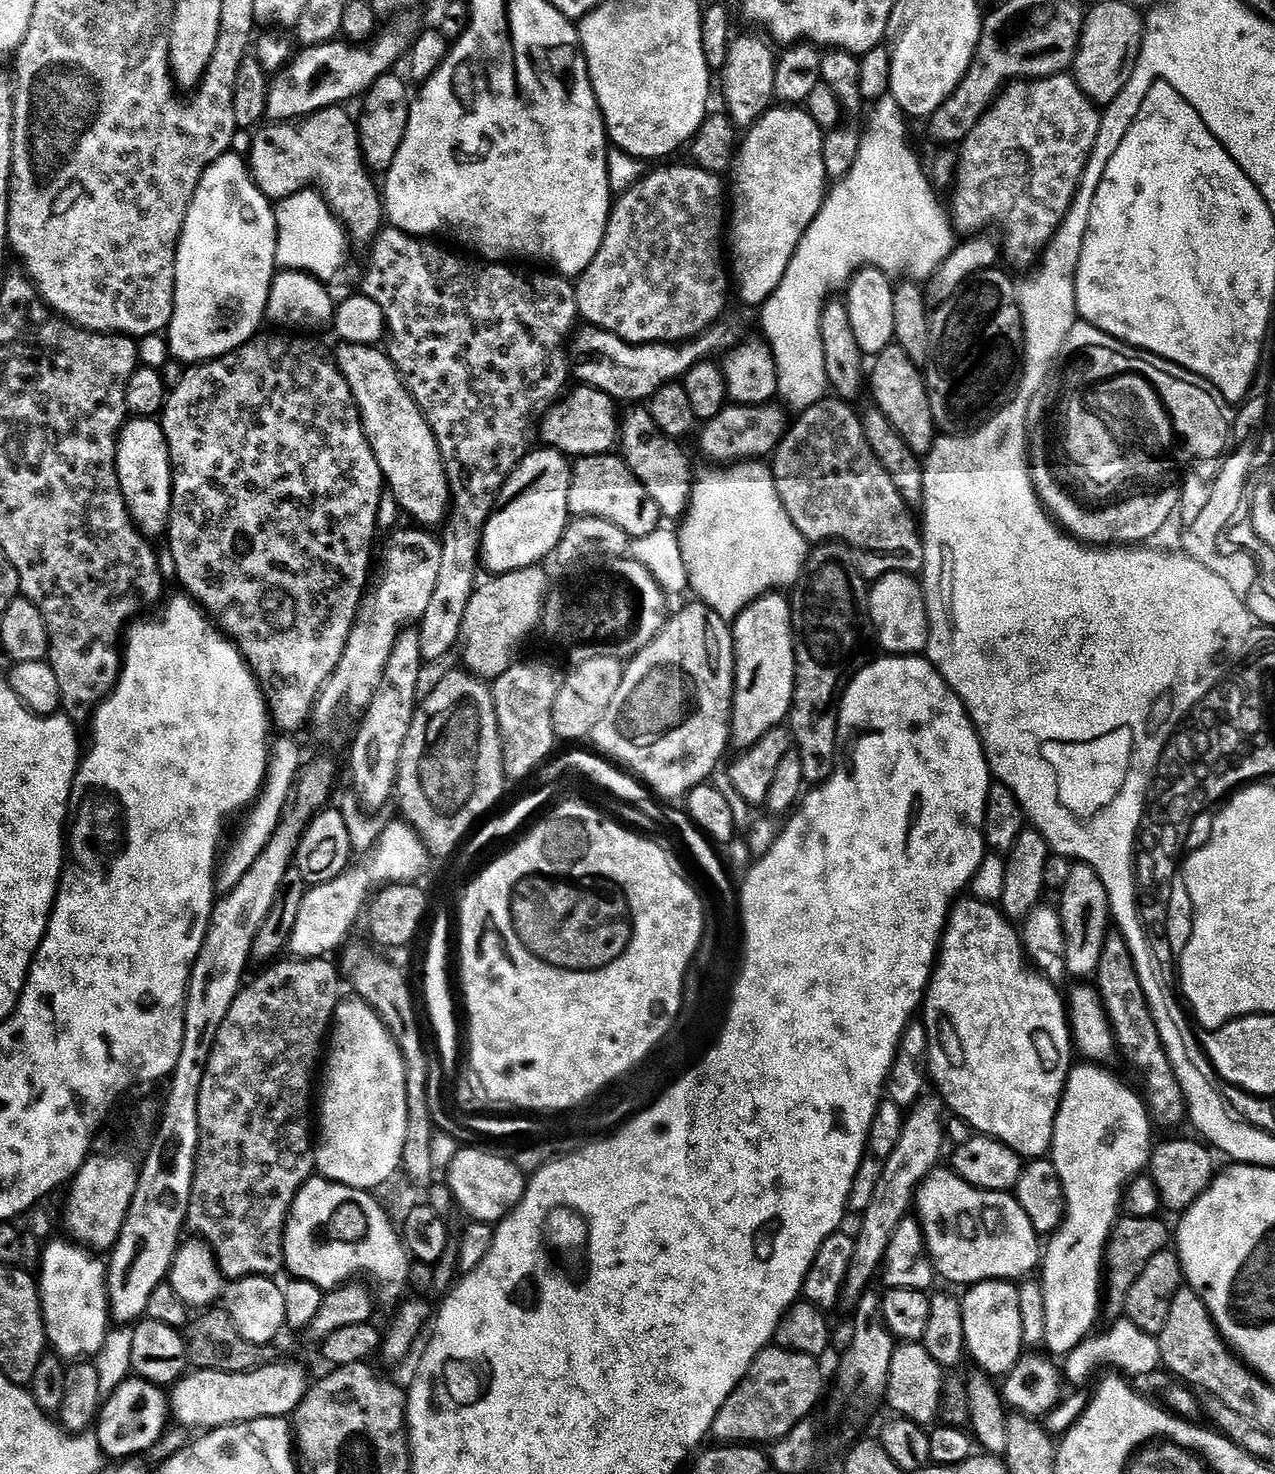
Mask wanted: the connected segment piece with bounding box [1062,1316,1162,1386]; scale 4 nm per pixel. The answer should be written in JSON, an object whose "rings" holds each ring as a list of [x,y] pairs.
{"rings":[[[1125,1316],[1119,1318],[1120,1320],[1116,1321],[1108,1332],[1082,1340],[1069,1352],[1065,1364],[1064,1362],[1062,1364],[1062,1372],[1069,1385],[1070,1383],[1076,1386],[1082,1385],[1102,1366],[1112,1366],[1114,1368],[1111,1369],[1130,1378],[1152,1375],[1162,1366],[1157,1337],[1139,1329],[1130,1318]]]}

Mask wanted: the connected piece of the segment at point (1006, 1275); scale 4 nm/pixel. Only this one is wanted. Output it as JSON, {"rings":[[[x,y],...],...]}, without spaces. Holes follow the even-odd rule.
{"rings":[[[937,1166],[931,1169],[914,1194],[914,1210],[921,1228],[921,1236],[925,1253],[933,1267],[935,1275],[954,1284],[976,1284],[993,1280],[996,1277],[1015,1281],[1013,1271],[1019,1271],[1023,1276],[1028,1276],[1032,1268],[1036,1269],[1043,1263],[1044,1249],[1040,1246],[1041,1237],[1035,1231],[1031,1220],[1025,1214],[1020,1203],[1013,1193],[982,1190],[970,1185],[951,1169]],[[986,1212],[996,1212],[1000,1218],[1000,1224],[994,1229],[981,1222]]]}

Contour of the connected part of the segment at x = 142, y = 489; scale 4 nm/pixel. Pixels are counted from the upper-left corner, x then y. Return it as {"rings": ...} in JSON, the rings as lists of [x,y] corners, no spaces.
{"rings":[[[132,420],[120,429],[116,448],[116,473],[120,479],[120,495],[128,505],[135,527],[145,537],[160,536],[169,531],[170,517],[174,512],[174,488],[169,484],[156,484],[156,471],[160,464],[167,465],[170,457],[163,427],[152,420]]]}

